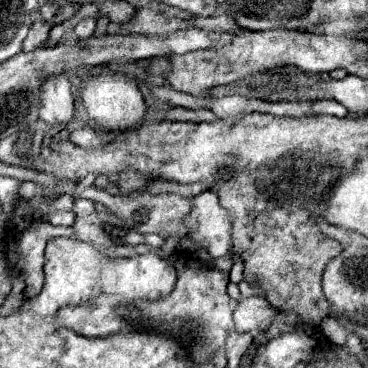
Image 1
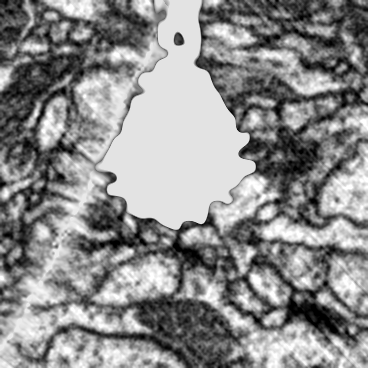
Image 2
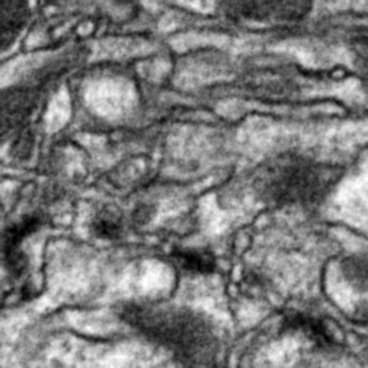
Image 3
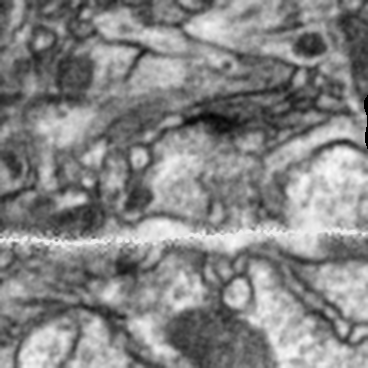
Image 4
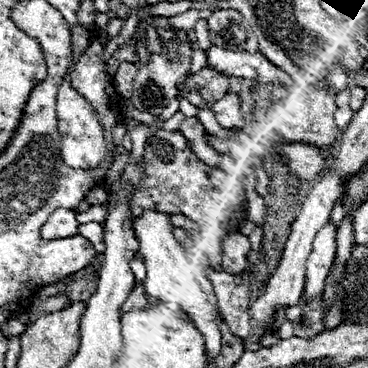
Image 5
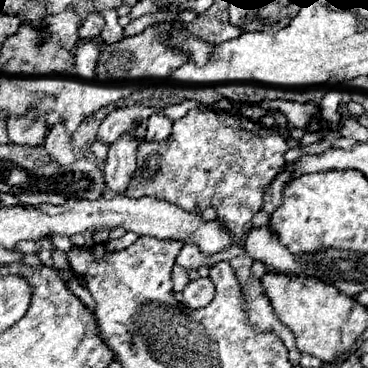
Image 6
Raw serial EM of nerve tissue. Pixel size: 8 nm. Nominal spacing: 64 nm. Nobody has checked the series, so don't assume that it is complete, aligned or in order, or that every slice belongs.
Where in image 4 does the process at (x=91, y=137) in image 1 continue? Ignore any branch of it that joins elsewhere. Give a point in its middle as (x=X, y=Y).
(x=93, y=158)

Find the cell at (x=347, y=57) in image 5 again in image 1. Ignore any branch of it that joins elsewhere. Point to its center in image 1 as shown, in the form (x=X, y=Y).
(x=39, y=32)

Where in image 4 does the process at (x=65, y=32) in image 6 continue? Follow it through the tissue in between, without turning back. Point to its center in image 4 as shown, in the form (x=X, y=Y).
(x=24, y=36)

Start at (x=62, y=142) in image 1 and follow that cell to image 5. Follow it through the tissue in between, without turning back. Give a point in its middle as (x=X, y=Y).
(x=202, y=88)

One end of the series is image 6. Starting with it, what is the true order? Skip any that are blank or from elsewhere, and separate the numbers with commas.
6, 4, 5, 2, 3, 1

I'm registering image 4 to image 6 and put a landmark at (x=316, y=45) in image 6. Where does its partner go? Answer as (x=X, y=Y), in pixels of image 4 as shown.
(x=265, y=0)

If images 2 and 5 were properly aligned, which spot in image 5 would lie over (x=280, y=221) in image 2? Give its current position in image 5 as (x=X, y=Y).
(x=124, y=276)

